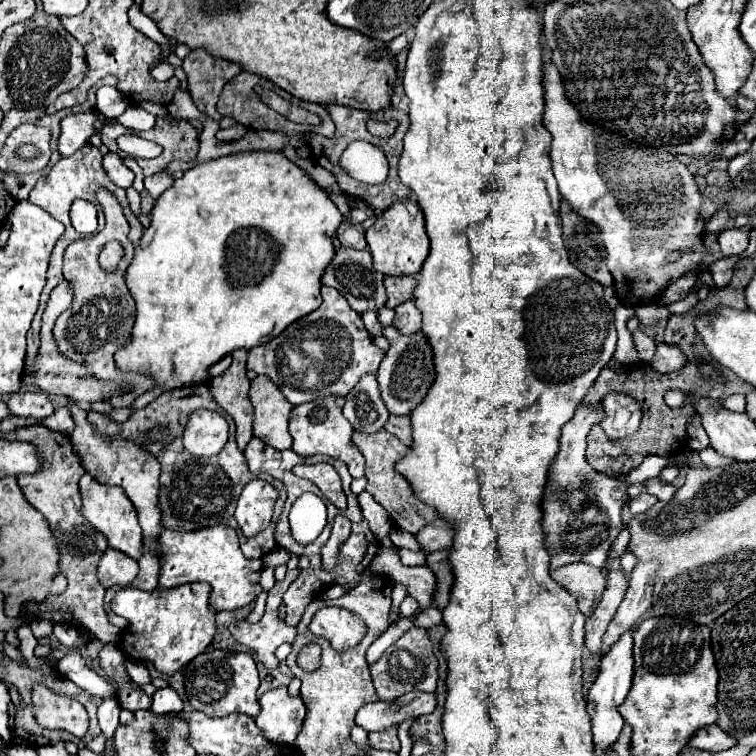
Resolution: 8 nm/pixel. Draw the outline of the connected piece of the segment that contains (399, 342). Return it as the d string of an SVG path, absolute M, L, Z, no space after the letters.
M383 327L383 335L389 339L391 347L385 353L377 371L381 399L385 401L391 415L411 415L411 411L425 399L435 379L433 349L423 331L417 331L413 335L403 335L395 327Z

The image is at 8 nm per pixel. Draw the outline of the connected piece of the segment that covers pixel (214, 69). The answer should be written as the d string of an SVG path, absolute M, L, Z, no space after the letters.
M199 47L183 59L183 71L187 73L189 93L195 101L195 105L203 113L207 113L219 121L221 115L215 109L217 97L219 97L223 85L229 79L233 79L235 75L239 75L243 71L243 67L239 63L215 57L207 49Z

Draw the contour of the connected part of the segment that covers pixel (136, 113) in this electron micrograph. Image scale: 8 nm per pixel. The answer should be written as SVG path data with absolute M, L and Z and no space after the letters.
M129 105L127 111L121 117L117 117L115 121L133 129L133 131L147 131L155 125L155 117L151 113L147 113L145 109L135 107L135 105Z

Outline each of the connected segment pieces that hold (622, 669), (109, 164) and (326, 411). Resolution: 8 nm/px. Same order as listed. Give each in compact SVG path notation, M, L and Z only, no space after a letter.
M633 629L625 631L619 641L603 655L599 663L599 677L591 685L587 693L587 711L591 715L593 723L593 741L595 741L595 755L603 755L603 751L617 741L621 729L623 729L623 717L619 715L617 707L625 701L627 693L631 691L633 683Z
M107 153L107 155L103 157L103 167L105 167L109 179L111 179L115 185L119 185L119 187L123 187L123 189L129 189L129 187L133 185L135 175L133 175L133 171L131 171L129 167L125 167L123 159L121 159L117 153Z
M321 397L309 403L303 403L299 407L293 409L291 419L289 419L289 431L293 437L293 451L297 455L309 457L309 455L331 455L339 461L343 461L349 467L349 473L357 479L365 475L365 459L361 457L361 451L355 447L353 443L353 427L351 423L343 417L343 405L345 405L345 397Z

